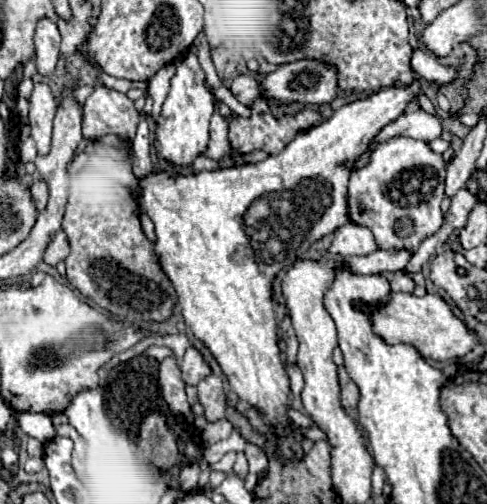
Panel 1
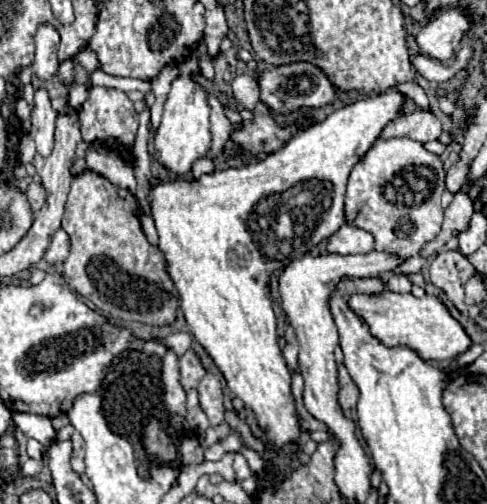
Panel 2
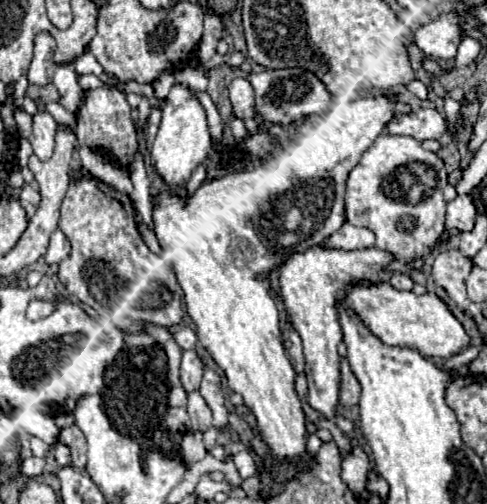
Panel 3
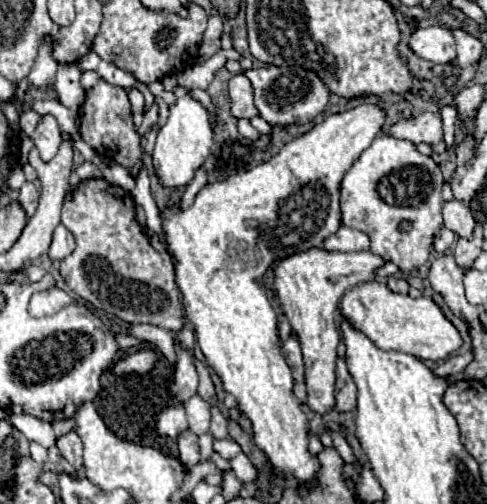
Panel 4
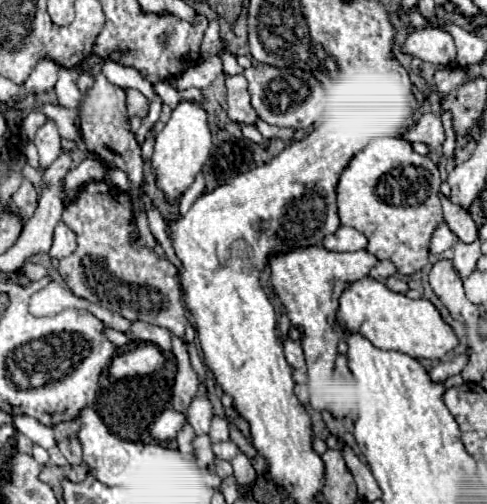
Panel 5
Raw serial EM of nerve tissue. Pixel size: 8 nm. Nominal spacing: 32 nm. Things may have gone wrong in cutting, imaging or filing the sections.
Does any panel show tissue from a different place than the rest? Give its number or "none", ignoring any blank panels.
none

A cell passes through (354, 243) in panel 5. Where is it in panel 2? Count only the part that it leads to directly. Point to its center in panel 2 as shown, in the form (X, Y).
(350, 240)

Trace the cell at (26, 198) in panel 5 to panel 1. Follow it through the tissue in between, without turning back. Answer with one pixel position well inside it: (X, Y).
(39, 191)

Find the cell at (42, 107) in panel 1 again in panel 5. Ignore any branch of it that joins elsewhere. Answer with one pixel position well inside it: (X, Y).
(48, 140)

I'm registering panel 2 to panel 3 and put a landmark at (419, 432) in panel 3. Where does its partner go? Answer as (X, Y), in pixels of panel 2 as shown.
(416, 435)

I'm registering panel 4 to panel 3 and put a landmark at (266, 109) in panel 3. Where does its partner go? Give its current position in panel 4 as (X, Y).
(269, 106)

